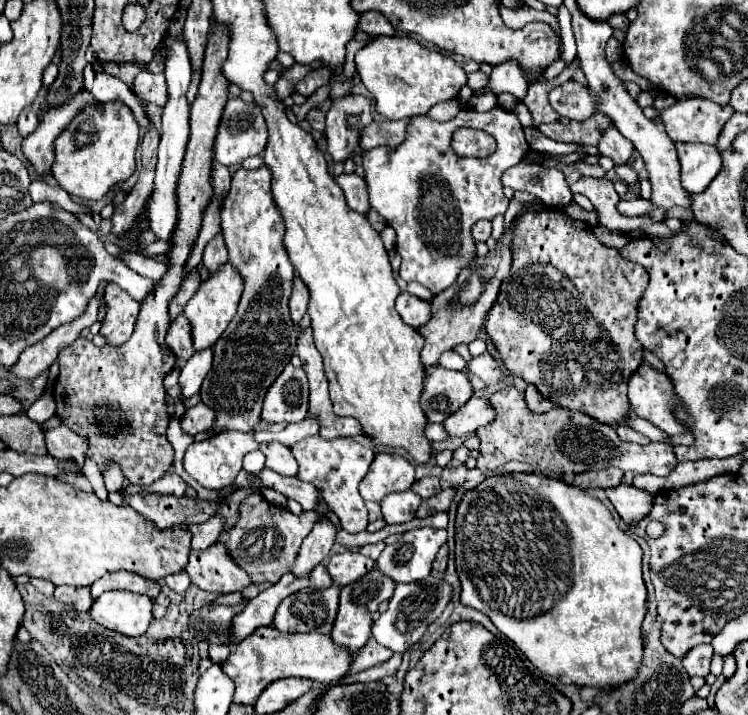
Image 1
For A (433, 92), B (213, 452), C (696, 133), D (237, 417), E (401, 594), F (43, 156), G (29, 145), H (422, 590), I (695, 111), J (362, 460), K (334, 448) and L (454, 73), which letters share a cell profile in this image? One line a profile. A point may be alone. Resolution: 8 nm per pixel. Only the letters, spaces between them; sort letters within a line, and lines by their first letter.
A L
B
C I
D
E H
F G
J K

